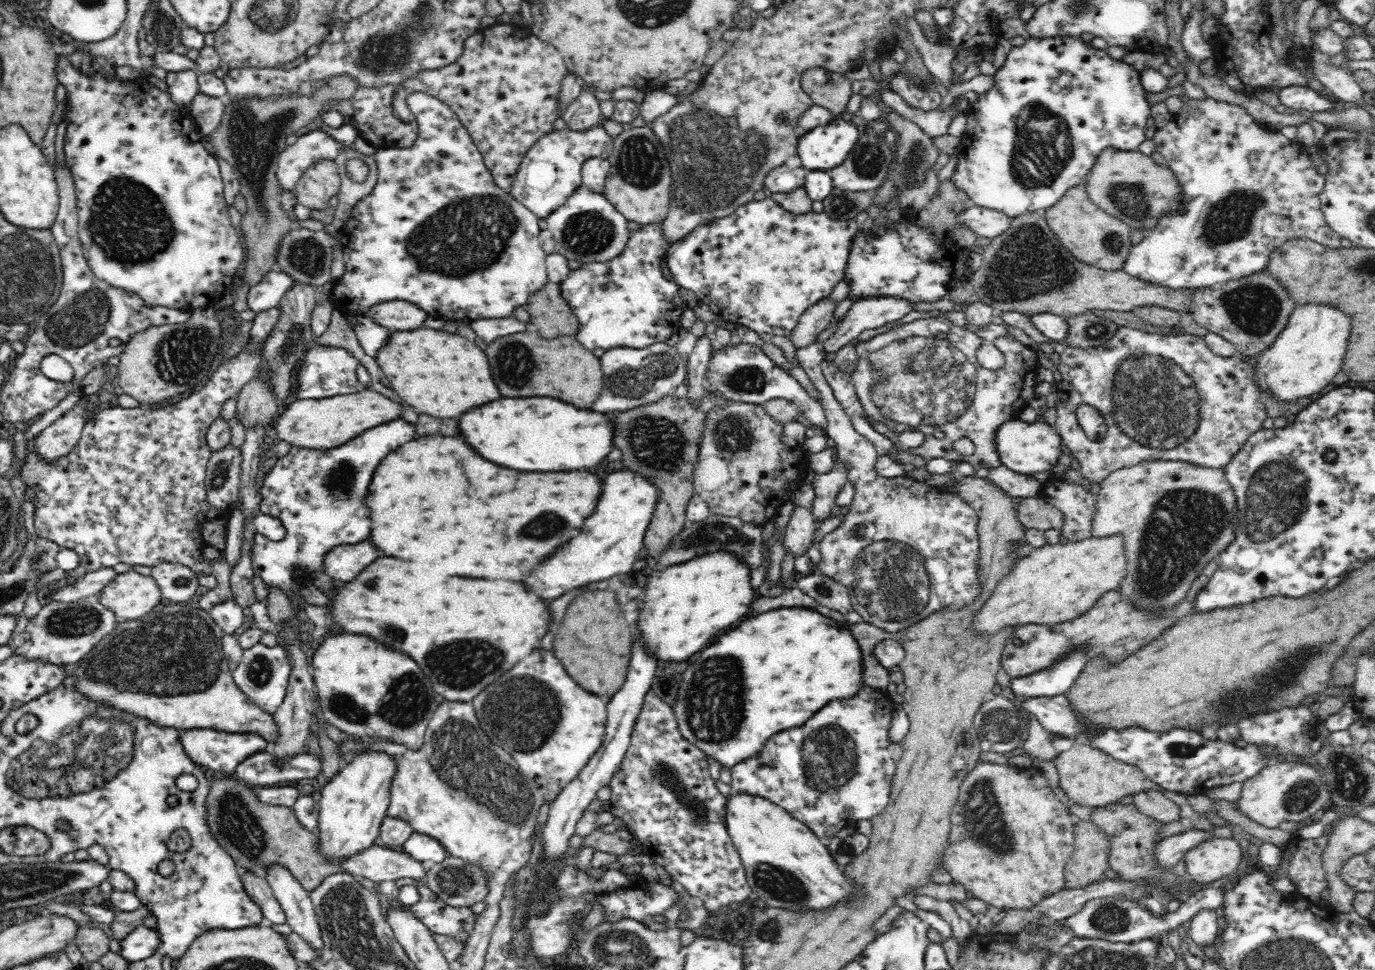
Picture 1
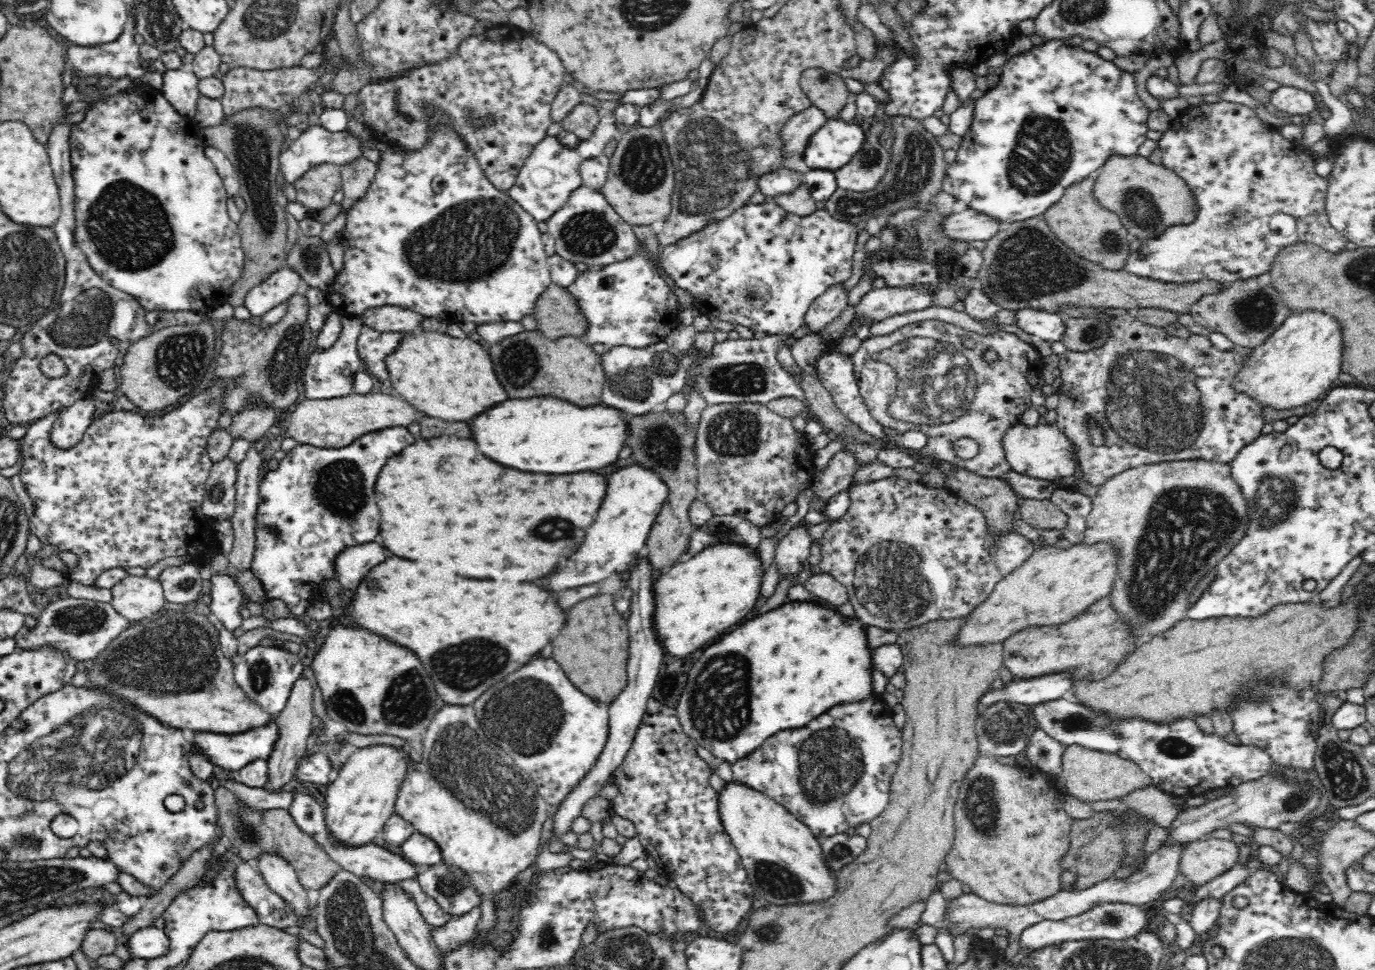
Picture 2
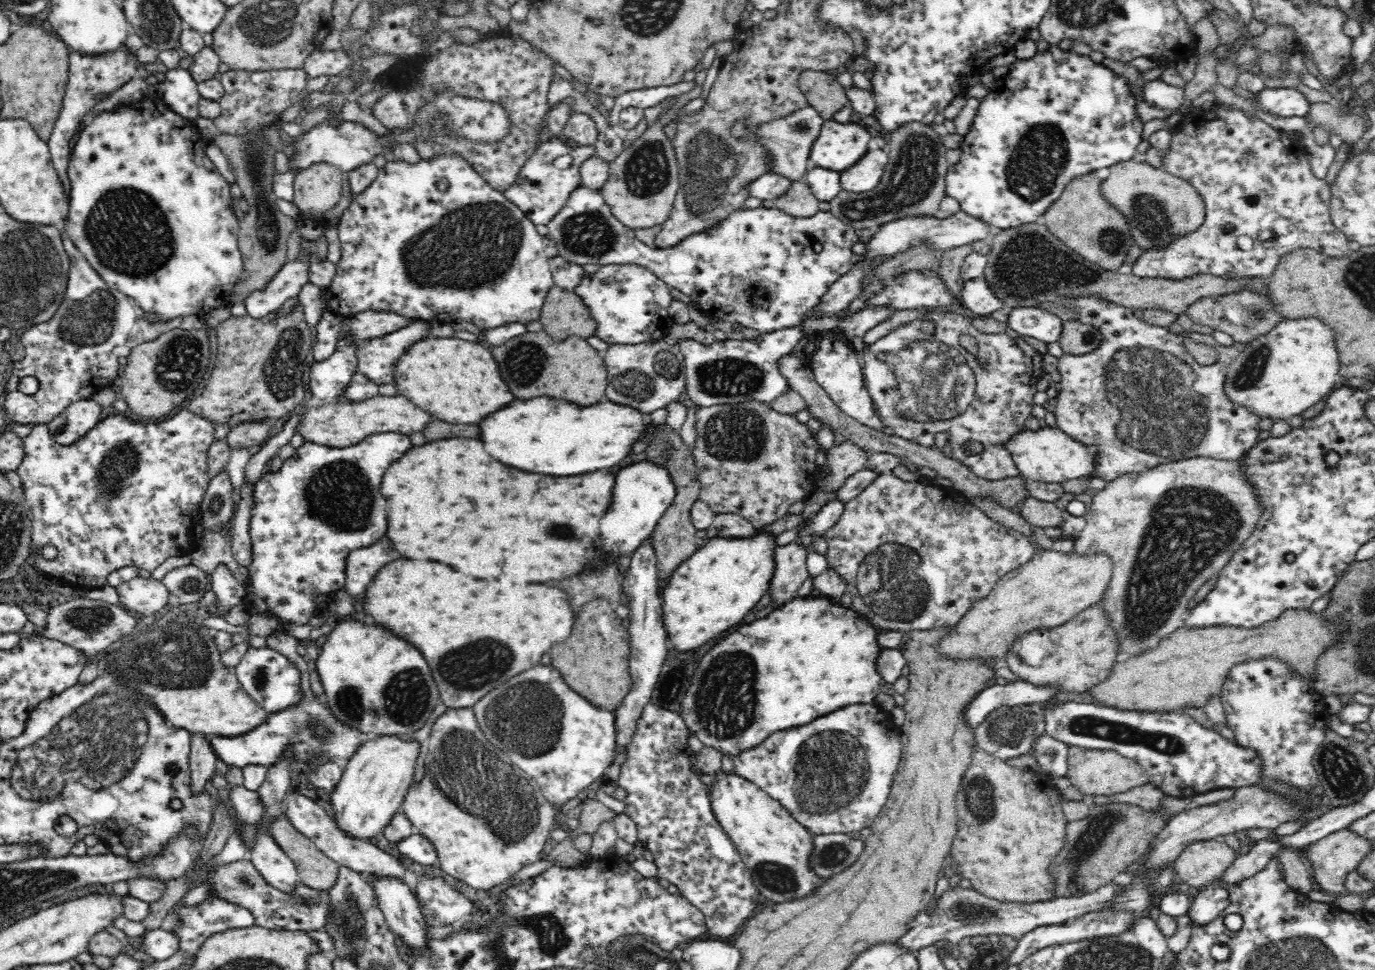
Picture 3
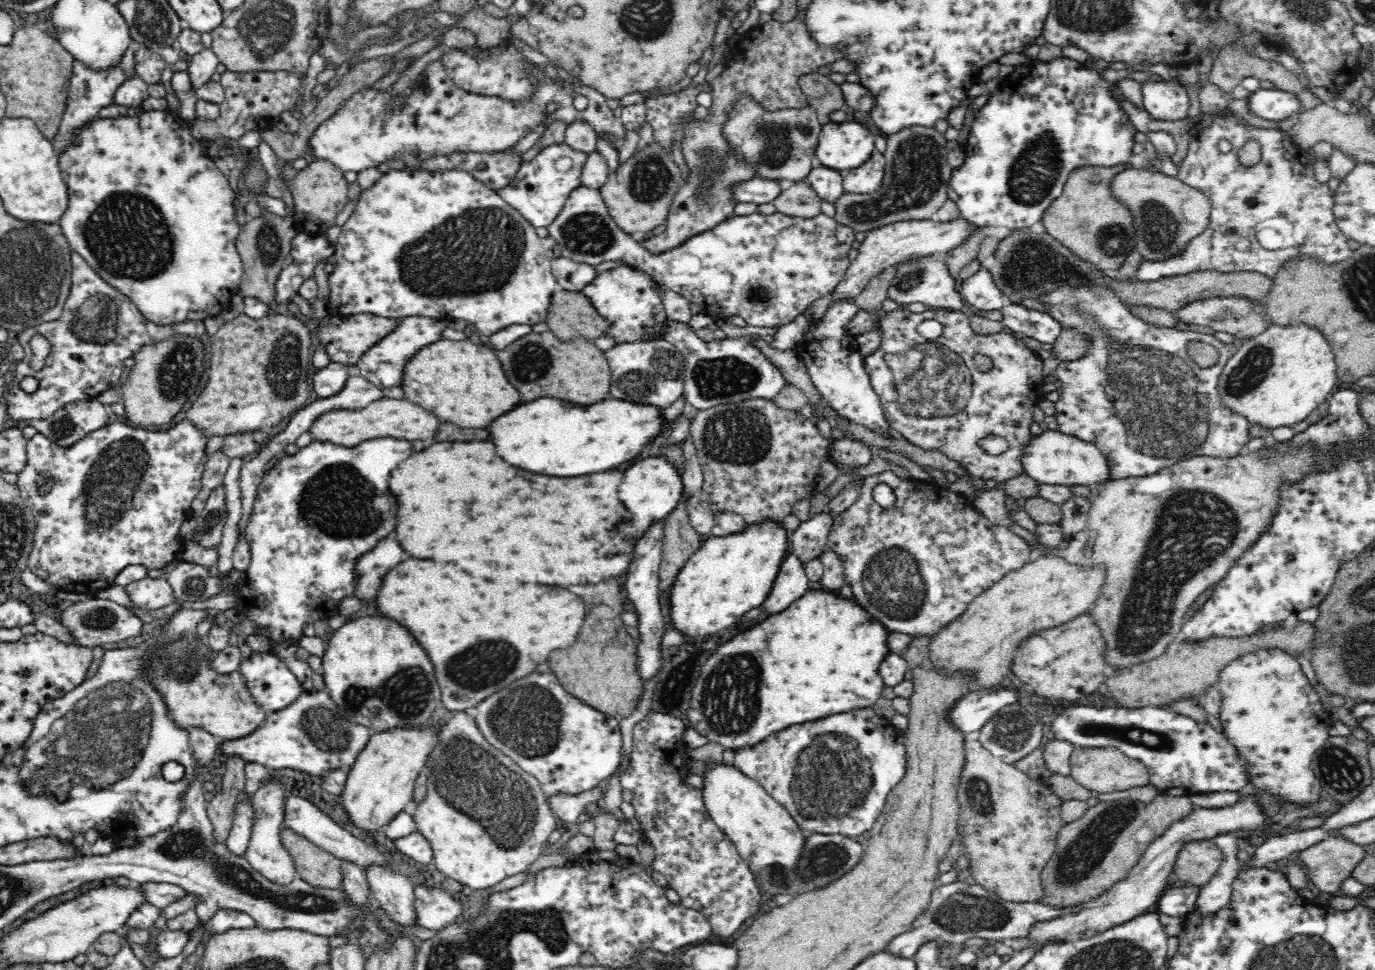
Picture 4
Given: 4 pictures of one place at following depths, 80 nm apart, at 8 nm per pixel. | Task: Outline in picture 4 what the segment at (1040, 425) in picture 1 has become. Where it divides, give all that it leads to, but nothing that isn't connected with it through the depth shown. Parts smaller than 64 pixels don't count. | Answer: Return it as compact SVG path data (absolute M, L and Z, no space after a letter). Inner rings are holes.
M1045 429L1043 434L1037 438L1033 438L1032 442L1028 444L1026 452L1022 455L1022 466L1024 466L1025 474L1028 474L1030 479L1038 481L1041 484L1074 487L1075 485L1092 487L1098 485L1099 488L1110 484L1112 479L1112 469L1110 469L1109 462L1107 462L1106 455L1094 444L1084 442L1077 437L1063 434L1059 430Z

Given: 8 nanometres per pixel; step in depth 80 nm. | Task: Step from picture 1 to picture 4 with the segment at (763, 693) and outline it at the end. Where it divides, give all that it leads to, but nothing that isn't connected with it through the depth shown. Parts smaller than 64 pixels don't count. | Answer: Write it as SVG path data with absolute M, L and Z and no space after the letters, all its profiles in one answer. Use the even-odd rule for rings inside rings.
M810 589L788 610L770 616L748 632L734 636L726 646L720 646L704 664L691 692L688 725L708 740L735 751L754 746L786 726L876 704L884 688L878 666L890 652L890 630L854 600L853 596L843 597L836 591Z

